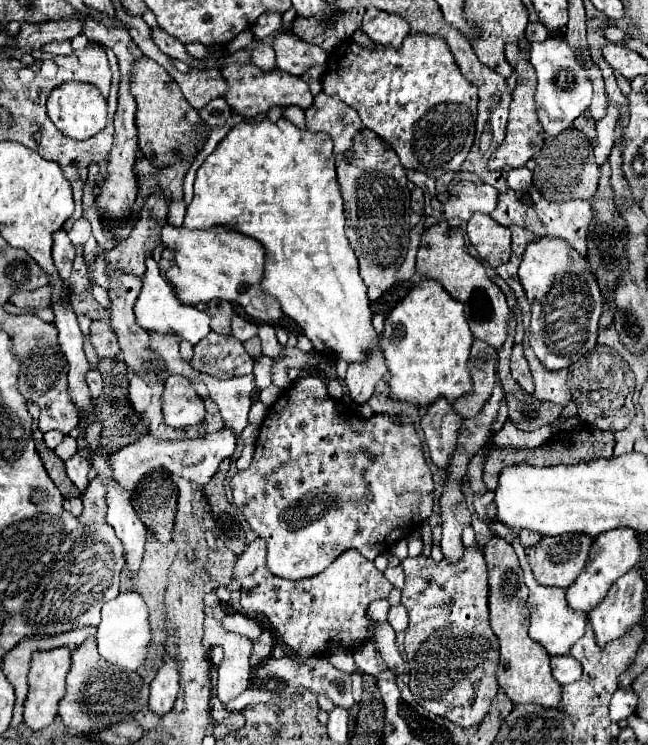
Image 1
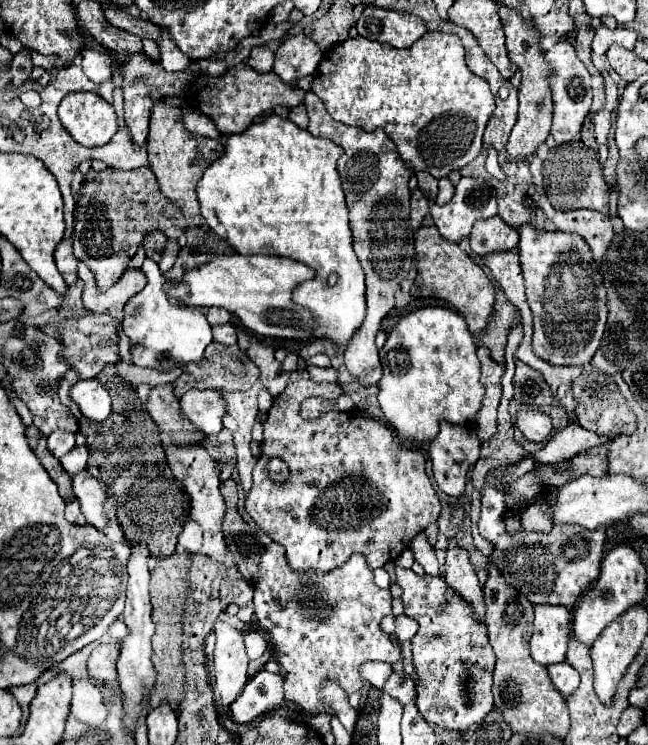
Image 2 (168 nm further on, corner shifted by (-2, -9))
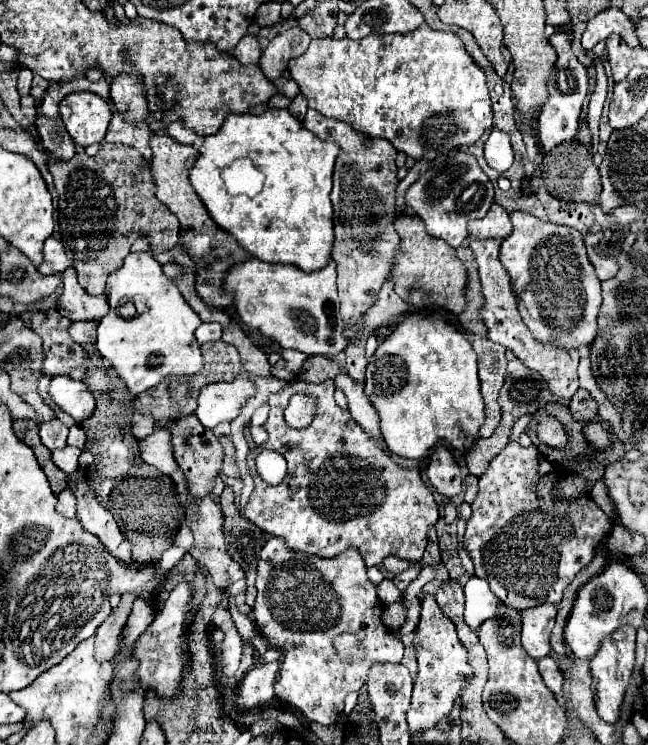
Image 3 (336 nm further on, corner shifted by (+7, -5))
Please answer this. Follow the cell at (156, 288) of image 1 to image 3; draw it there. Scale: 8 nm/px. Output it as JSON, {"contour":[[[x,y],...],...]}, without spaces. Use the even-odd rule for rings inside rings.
{"contour":[[[130,253],[124,259],[124,265],[108,277],[106,295],[108,295],[110,311],[98,323],[96,348],[104,359],[112,363],[112,367],[116,369],[120,379],[126,383],[130,393],[134,395],[144,393],[150,387],[158,385],[168,375],[194,375],[202,369],[202,353],[194,337],[194,331],[200,325],[200,317],[186,303],[178,287],[168,277],[164,277],[160,263],[150,253]],[[128,301],[136,305],[136,315],[132,319],[124,319],[118,313],[118,309]]]}

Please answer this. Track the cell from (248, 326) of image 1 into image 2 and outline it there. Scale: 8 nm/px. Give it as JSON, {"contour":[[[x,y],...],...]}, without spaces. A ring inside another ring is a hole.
{"contour":[[[219,325],[213,327],[213,341],[223,343],[223,345],[235,345],[237,343],[237,333],[233,325]]]}

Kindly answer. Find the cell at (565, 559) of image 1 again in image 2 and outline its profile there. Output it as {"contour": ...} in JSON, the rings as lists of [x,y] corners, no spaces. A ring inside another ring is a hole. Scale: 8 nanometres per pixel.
{"contour":[[[497,467],[491,473],[499,479],[499,483],[495,485],[485,481],[481,491],[481,519],[477,523],[481,537],[493,545],[489,565],[495,565],[505,581],[513,585],[521,595],[527,591],[527,599],[533,605],[563,605],[573,609],[579,595],[589,589],[601,571],[605,525],[595,531],[581,529],[579,525],[553,525],[549,533],[525,529],[509,533],[505,529],[505,499],[511,489],[511,483],[505,483],[505,475],[509,473],[509,467]]]}

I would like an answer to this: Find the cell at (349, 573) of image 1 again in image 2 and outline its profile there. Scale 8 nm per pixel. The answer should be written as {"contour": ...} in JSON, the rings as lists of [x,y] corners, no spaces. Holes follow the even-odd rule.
{"contour":[[[271,543],[261,557],[261,579],[255,585],[255,617],[259,627],[269,635],[271,645],[275,647],[275,657],[285,671],[285,699],[297,703],[303,711],[321,715],[335,715],[333,707],[321,701],[321,685],[325,681],[337,683],[347,695],[359,691],[365,681],[361,679],[361,665],[365,661],[383,661],[397,663],[401,661],[401,649],[393,645],[391,635],[387,635],[379,623],[385,615],[391,613],[391,593],[389,589],[379,589],[373,583],[373,571],[367,567],[361,553],[353,555],[345,565],[331,569],[329,573],[293,573],[283,559],[285,551],[281,545]]]}

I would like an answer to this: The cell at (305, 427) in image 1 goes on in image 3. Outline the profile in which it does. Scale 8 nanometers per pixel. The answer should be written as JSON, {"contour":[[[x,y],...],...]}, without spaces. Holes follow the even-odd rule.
{"contour":[[[292,381],[278,393],[272,393],[268,397],[268,405],[270,415],[264,423],[264,429],[268,431],[268,441],[248,453],[248,467],[254,479],[254,493],[250,495],[250,501],[244,511],[246,519],[250,519],[254,525],[258,525],[270,535],[282,537],[290,551],[302,551],[330,559],[346,551],[348,547],[356,547],[364,557],[366,567],[380,565],[382,559],[388,555],[406,561],[420,561],[428,543],[428,529],[438,521],[438,505],[432,497],[432,491],[420,479],[418,469],[408,469],[394,463],[392,457],[382,451],[378,441],[350,417],[350,411],[334,403],[334,381],[324,381],[320,385]],[[294,393],[308,393],[318,399],[316,417],[306,429],[292,429],[284,421],[284,409]],[[262,449],[274,449],[288,461],[288,477],[280,485],[266,485],[256,475],[254,459]]]}

